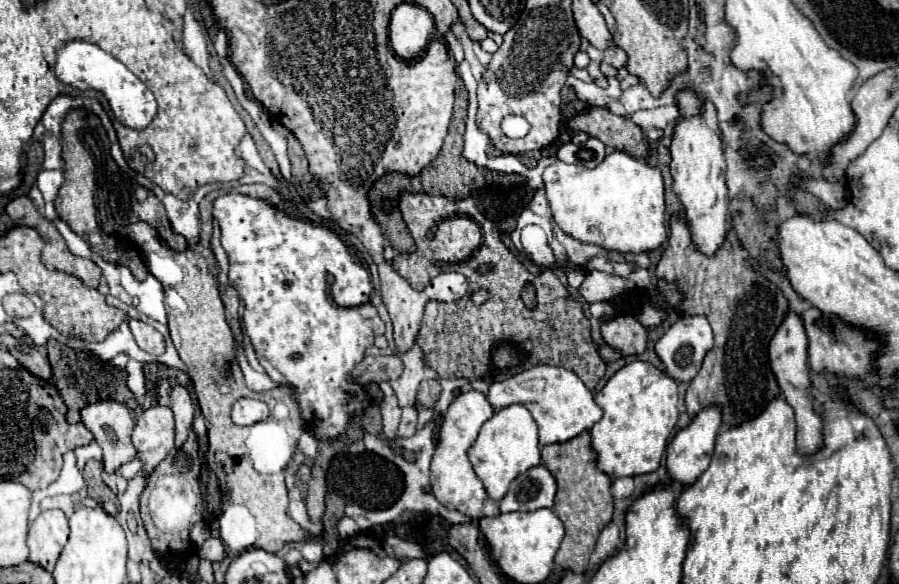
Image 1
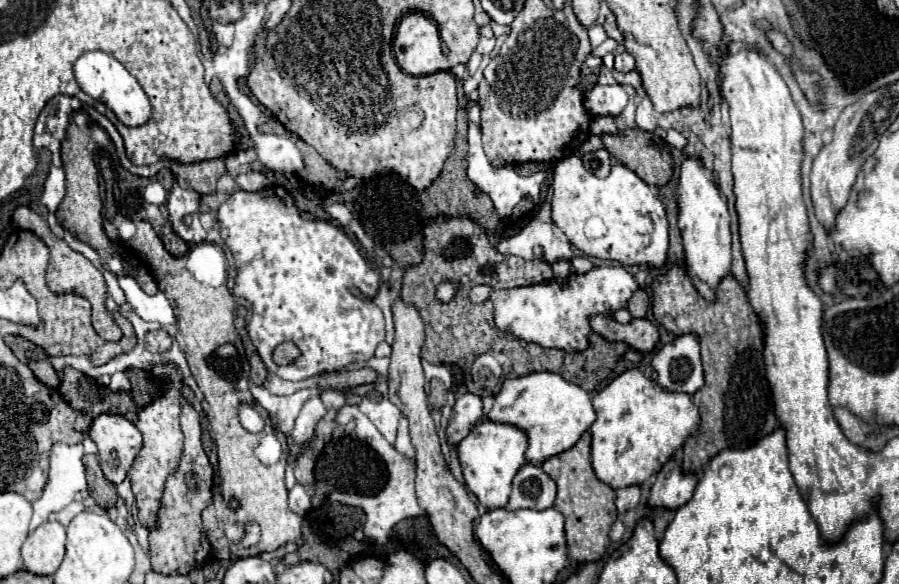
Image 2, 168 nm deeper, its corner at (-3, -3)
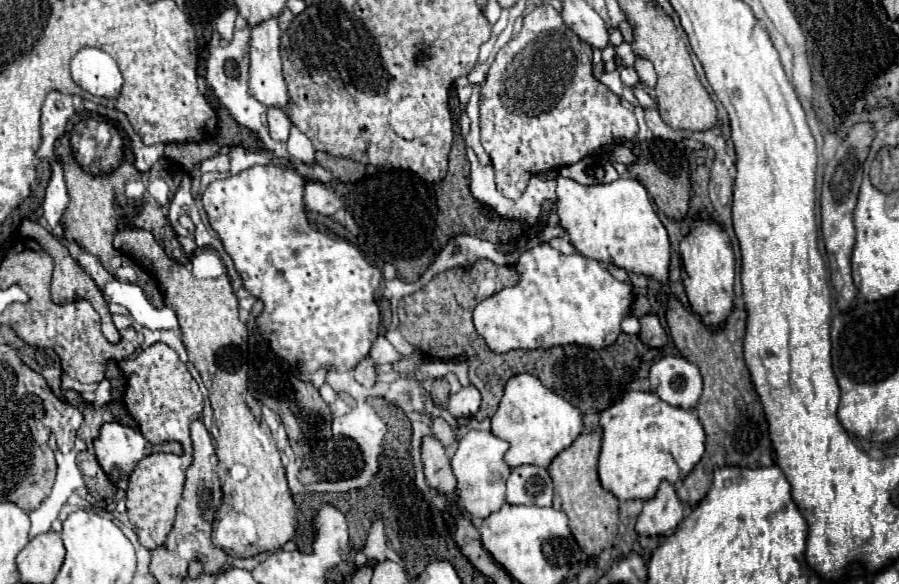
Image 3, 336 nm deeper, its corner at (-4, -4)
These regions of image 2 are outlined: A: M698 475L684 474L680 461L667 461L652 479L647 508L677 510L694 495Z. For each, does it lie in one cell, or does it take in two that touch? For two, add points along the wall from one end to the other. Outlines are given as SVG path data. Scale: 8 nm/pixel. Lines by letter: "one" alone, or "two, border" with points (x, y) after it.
A: one

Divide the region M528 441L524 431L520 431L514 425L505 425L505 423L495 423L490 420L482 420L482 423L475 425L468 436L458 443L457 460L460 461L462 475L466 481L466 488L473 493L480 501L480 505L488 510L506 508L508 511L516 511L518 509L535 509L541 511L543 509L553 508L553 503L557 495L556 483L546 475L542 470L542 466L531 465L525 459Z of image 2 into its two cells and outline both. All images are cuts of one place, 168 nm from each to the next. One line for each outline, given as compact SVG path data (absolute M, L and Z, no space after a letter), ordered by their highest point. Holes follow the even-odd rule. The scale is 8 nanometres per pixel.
M482 420L482 423L472 428L468 436L464 436L464 439L460 440L460 443L456 447L457 460L460 461L467 490L478 498L480 505L486 507L488 510L505 508L508 504L508 498L512 490L512 480L514 480L516 472L524 464L527 464L525 459L526 448L528 448L528 441L526 440L524 431L520 431L514 425L495 423L490 420Z
M527 463L520 467L512 480L512 490L505 508L508 511L553 508L556 495L556 483L546 475L542 466Z

